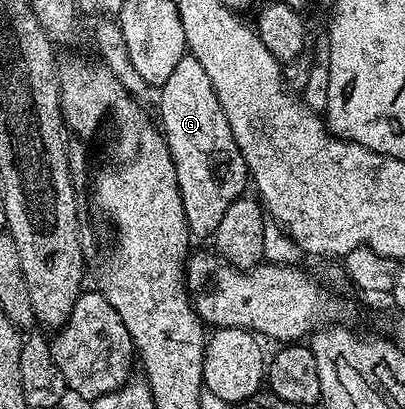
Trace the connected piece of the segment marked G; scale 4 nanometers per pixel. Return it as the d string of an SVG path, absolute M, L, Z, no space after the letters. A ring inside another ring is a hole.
M185 55L178 63L178 67L174 67L170 79L166 79L166 83L159 86L158 93L160 93L160 121L164 124L162 134L168 142L168 149L176 164L178 187L182 195L182 207L189 234L193 238L211 238L218 223L222 223L222 215L226 215L226 207L230 207L230 203L245 196L247 189L244 188L249 188L250 185L248 168L238 151L238 143L234 141L230 123L226 121L226 115L222 111L222 103L218 103L218 95L214 95L214 83L210 83L210 75L206 75L206 67L202 67L198 59Z

